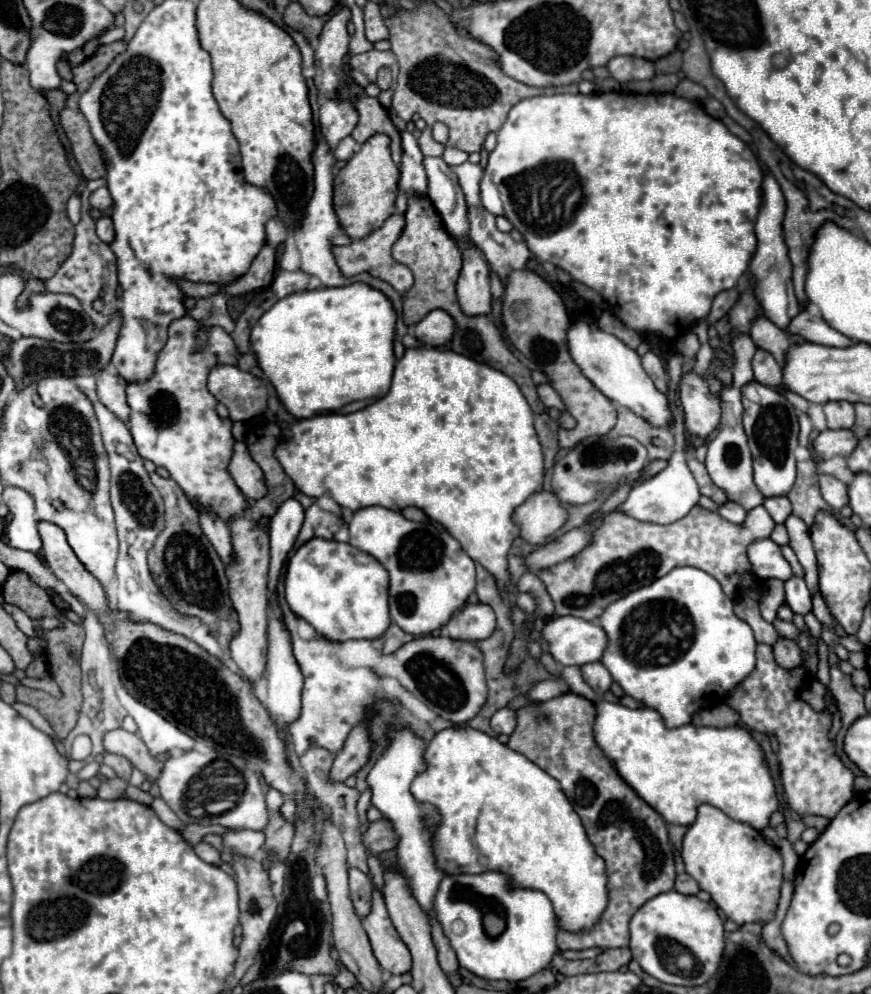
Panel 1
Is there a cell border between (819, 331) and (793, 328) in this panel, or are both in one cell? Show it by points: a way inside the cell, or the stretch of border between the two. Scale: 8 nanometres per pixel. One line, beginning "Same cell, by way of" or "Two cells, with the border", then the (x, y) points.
Same cell, by way of (806, 326)

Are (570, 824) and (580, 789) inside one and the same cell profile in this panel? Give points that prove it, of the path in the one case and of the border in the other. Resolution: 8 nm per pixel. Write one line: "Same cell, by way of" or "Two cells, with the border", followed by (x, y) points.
Two cells, with the border (545, 772), (560, 783), (560, 788), (570, 801), (574, 812), (580, 817), (585, 835), (589, 838), (589, 843), (592, 843), (597, 854)

